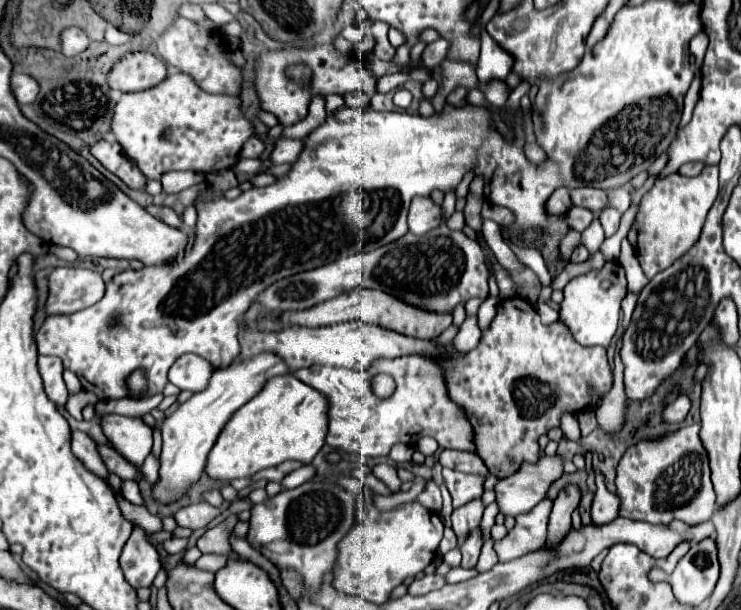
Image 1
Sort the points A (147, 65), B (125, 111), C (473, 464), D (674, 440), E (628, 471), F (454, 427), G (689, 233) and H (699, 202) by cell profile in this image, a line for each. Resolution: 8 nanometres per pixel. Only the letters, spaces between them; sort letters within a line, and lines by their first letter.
A
B
C
D E
F
G H

